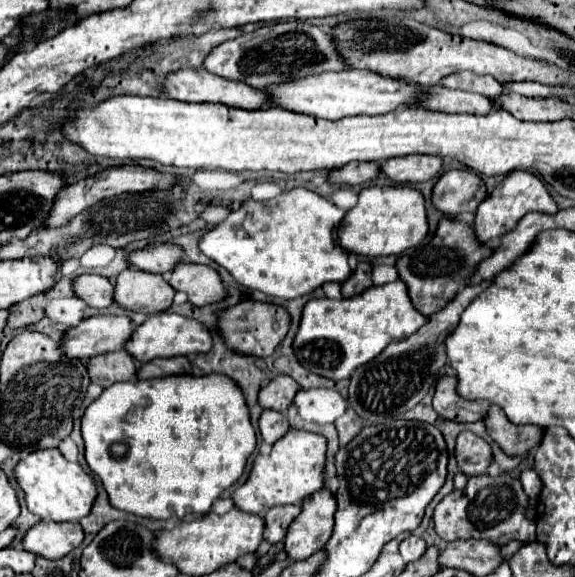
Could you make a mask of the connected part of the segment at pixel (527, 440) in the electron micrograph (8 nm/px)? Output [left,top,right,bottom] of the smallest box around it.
[484,405,544,455]

